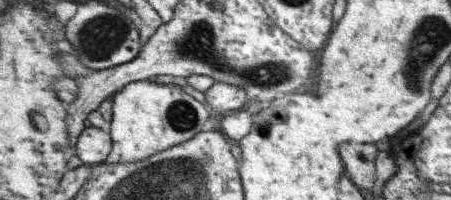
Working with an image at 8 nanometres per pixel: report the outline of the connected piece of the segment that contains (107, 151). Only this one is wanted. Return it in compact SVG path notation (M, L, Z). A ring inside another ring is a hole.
M90 126L80 137L76 155L85 165L102 165L108 162L114 150L113 137L105 129Z

